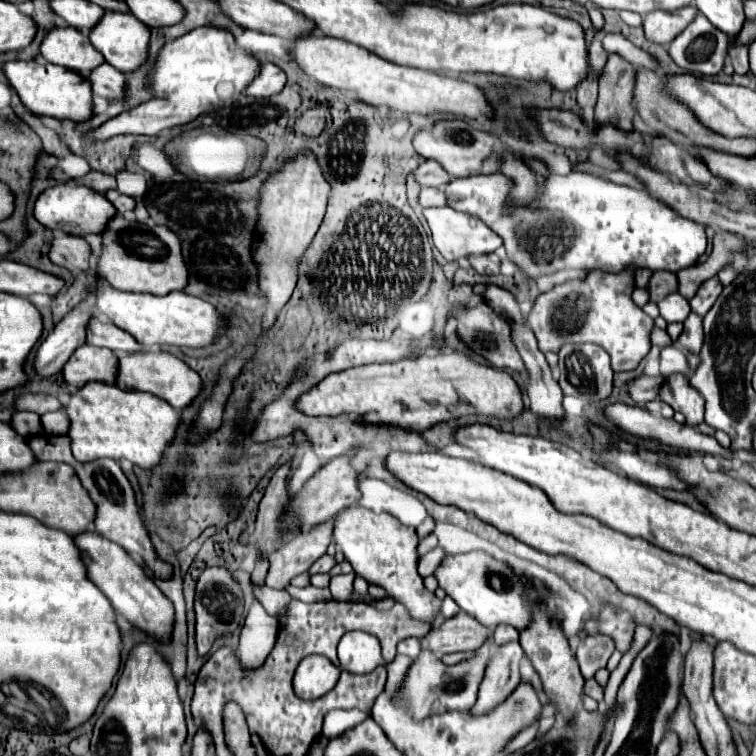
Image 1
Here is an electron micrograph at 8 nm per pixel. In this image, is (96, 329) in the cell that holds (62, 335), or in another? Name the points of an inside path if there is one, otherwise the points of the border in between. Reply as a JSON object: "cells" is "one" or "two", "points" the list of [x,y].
{"cells":"two","points":[[86,344],[85,328],[88,324],[88,321],[90,320],[90,317],[93,317],[94,312]]}

